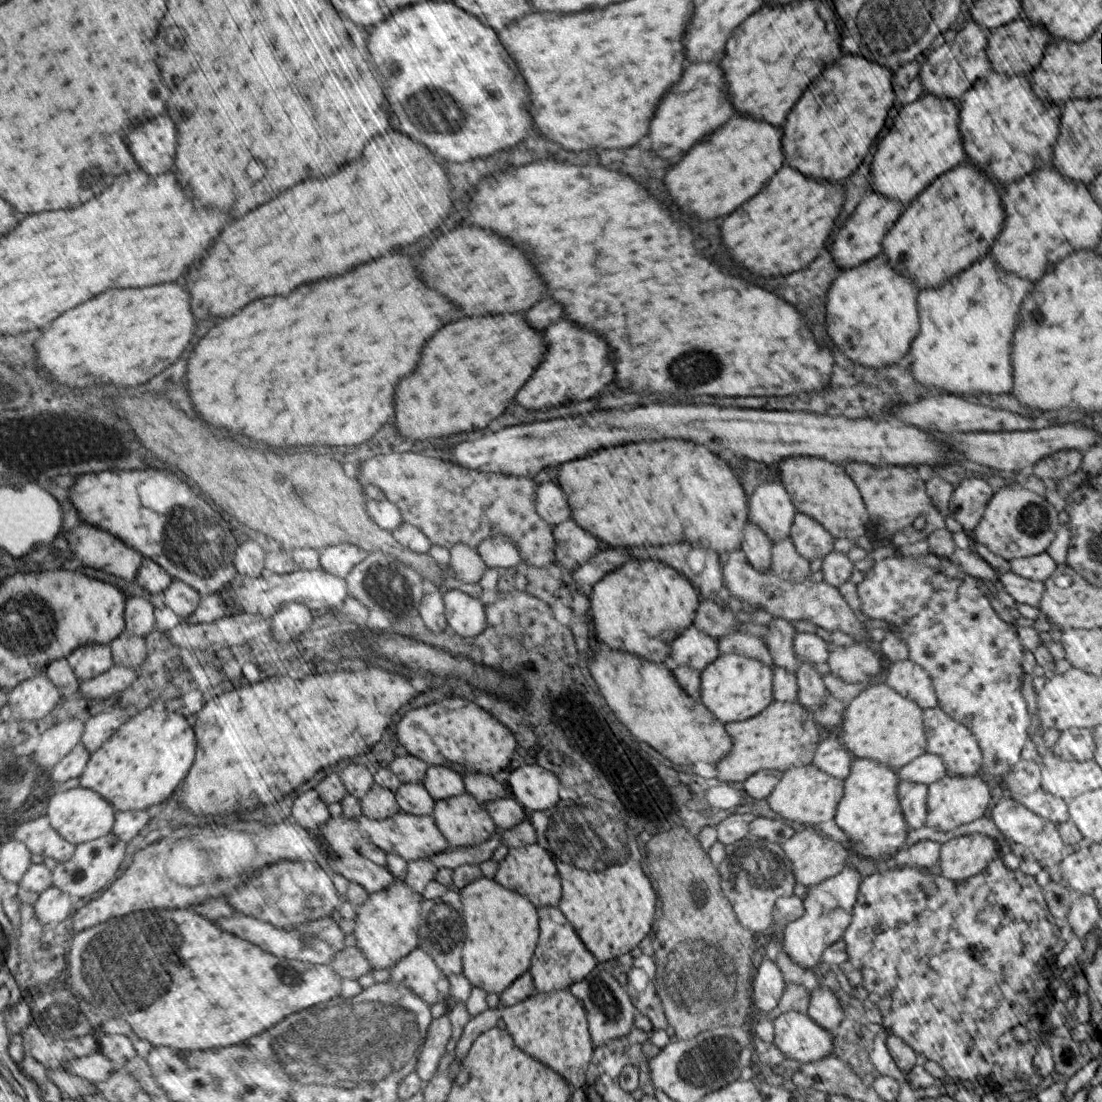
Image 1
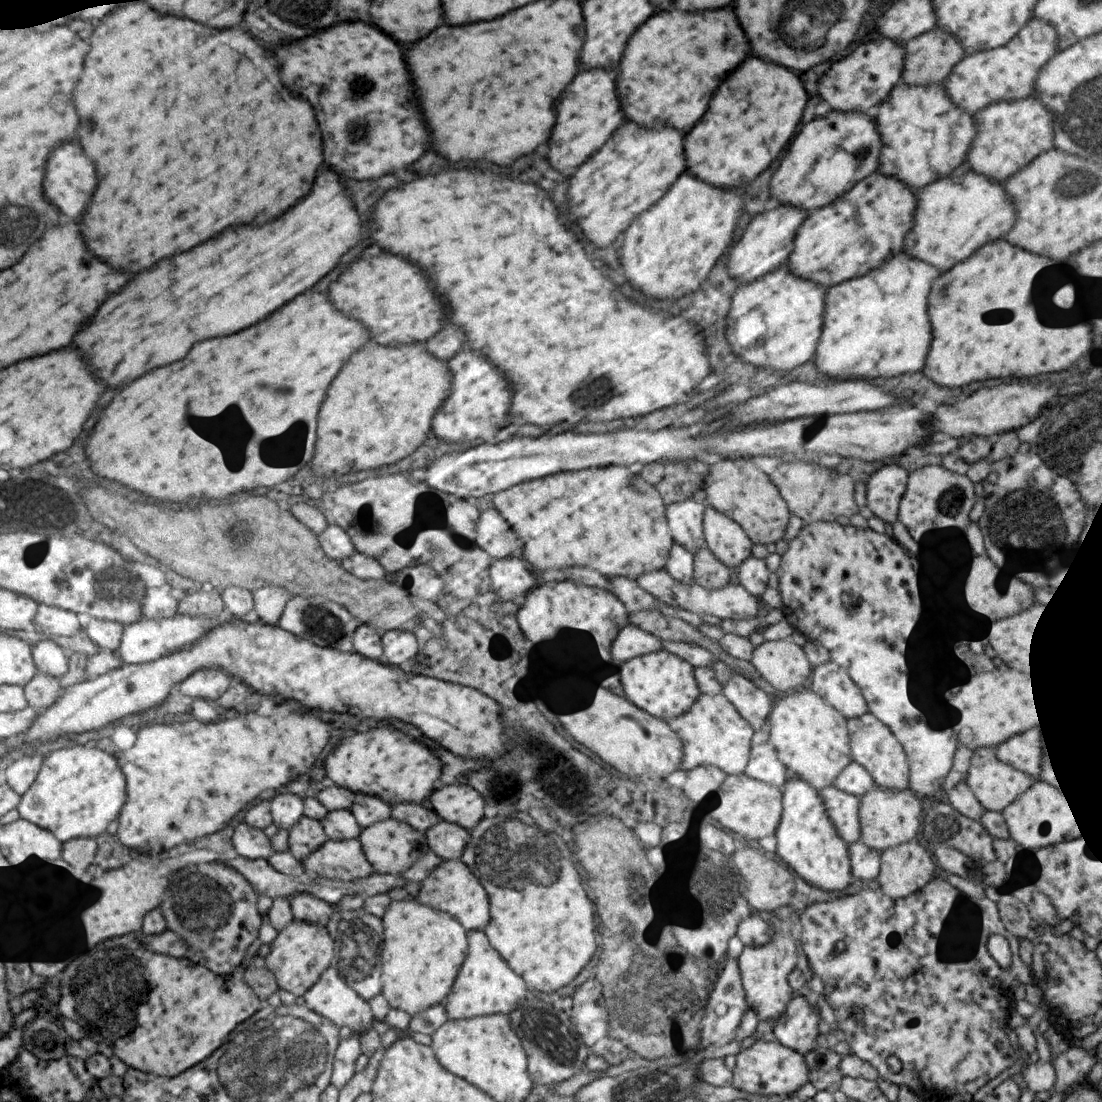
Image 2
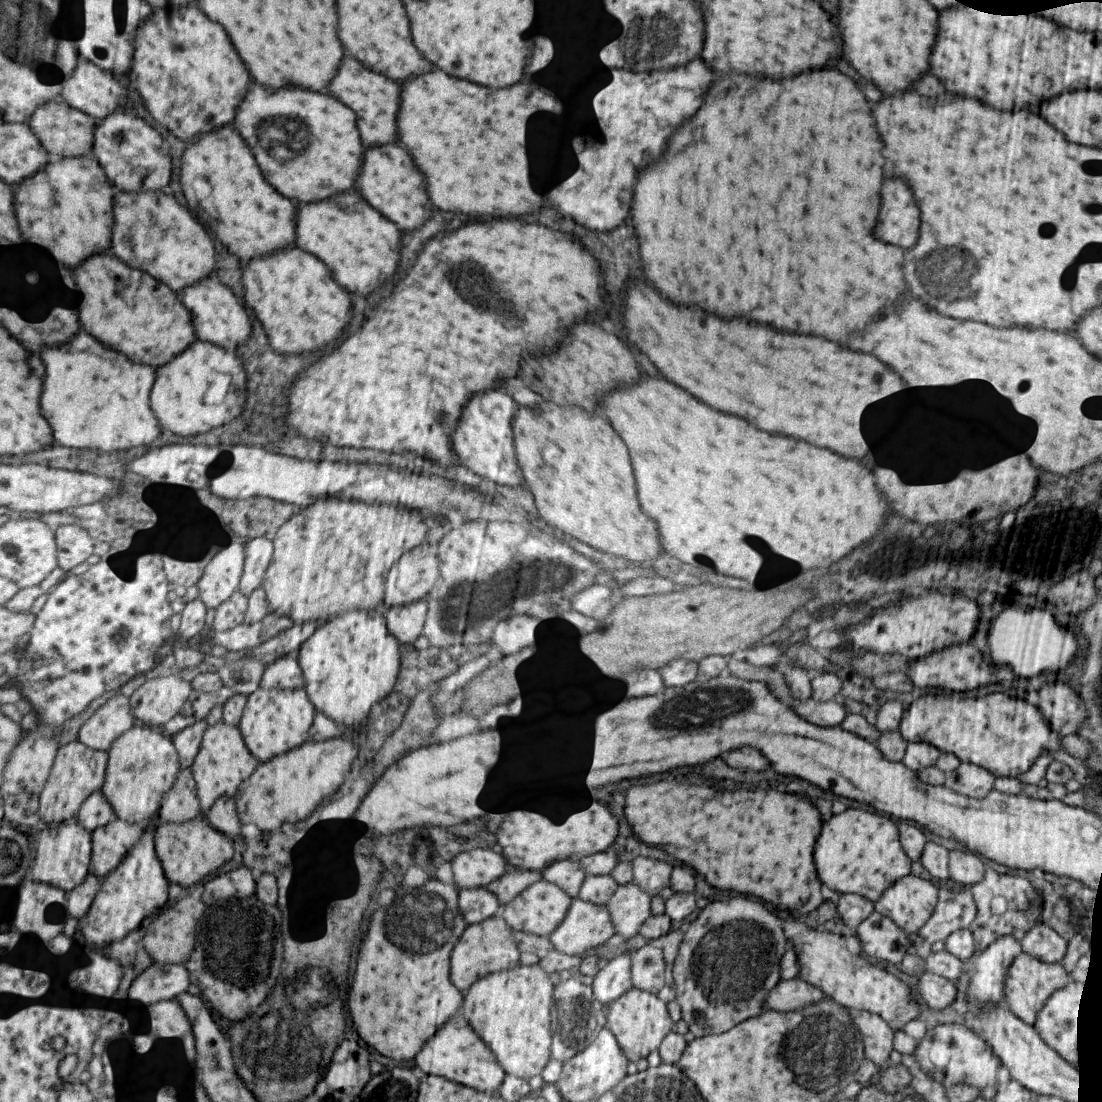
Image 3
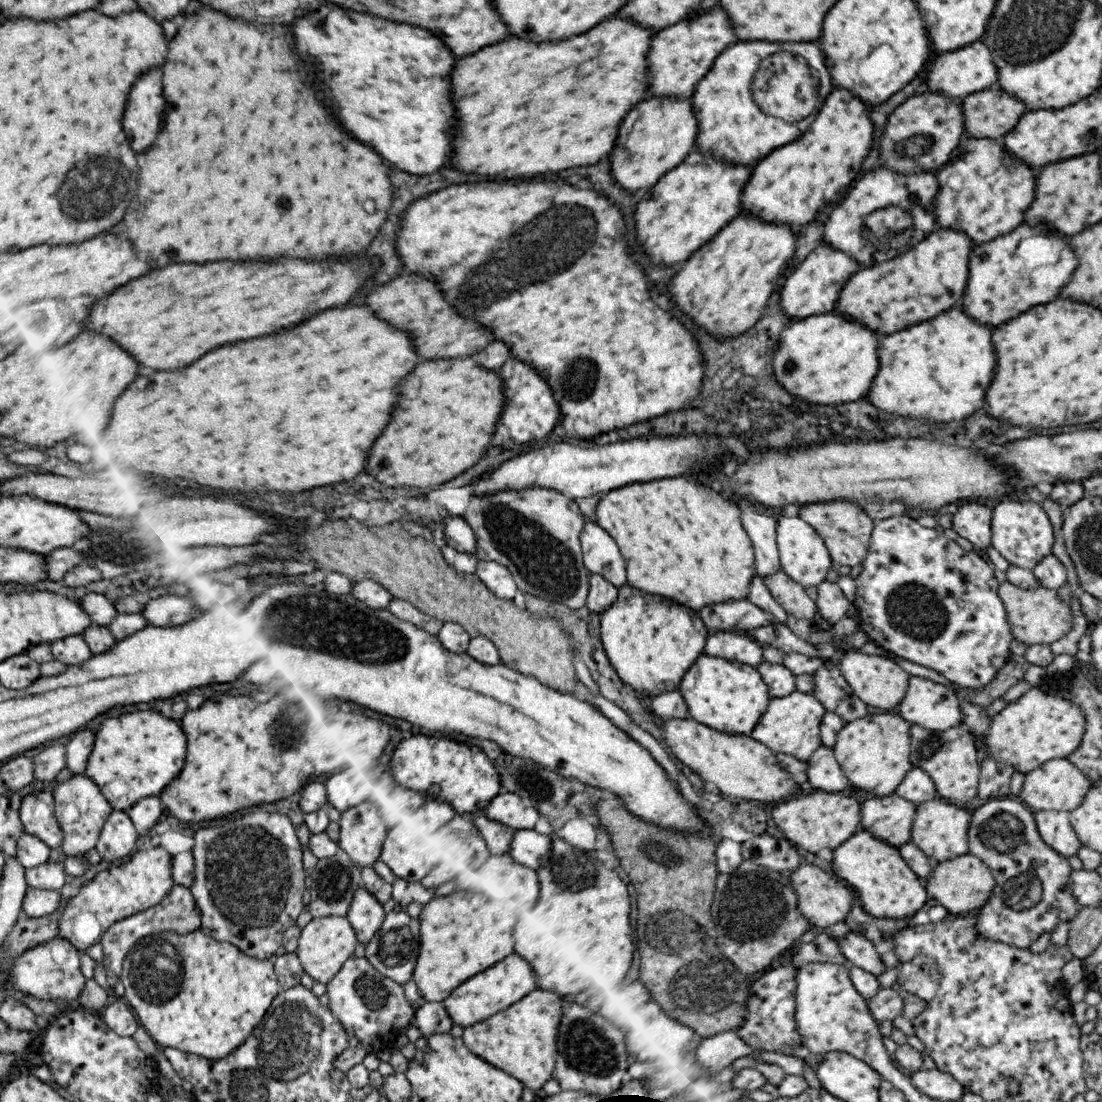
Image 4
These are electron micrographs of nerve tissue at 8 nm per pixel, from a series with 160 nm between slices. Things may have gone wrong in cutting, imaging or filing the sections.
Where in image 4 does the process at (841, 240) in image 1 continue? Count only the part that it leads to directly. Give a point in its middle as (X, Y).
(812, 290)

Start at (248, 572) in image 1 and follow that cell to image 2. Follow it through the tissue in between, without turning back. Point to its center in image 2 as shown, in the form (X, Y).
(158, 603)

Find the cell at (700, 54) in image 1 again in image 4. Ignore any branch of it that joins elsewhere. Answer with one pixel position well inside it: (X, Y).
(681, 55)

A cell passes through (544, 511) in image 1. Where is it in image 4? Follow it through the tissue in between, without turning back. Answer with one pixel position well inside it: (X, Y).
(600, 555)

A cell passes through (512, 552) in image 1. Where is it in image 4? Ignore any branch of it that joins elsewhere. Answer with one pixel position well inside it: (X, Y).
(497, 578)

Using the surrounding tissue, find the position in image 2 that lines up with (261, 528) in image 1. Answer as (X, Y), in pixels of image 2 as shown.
(192, 569)

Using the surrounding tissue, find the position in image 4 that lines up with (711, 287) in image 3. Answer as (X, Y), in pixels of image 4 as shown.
(327, 214)

